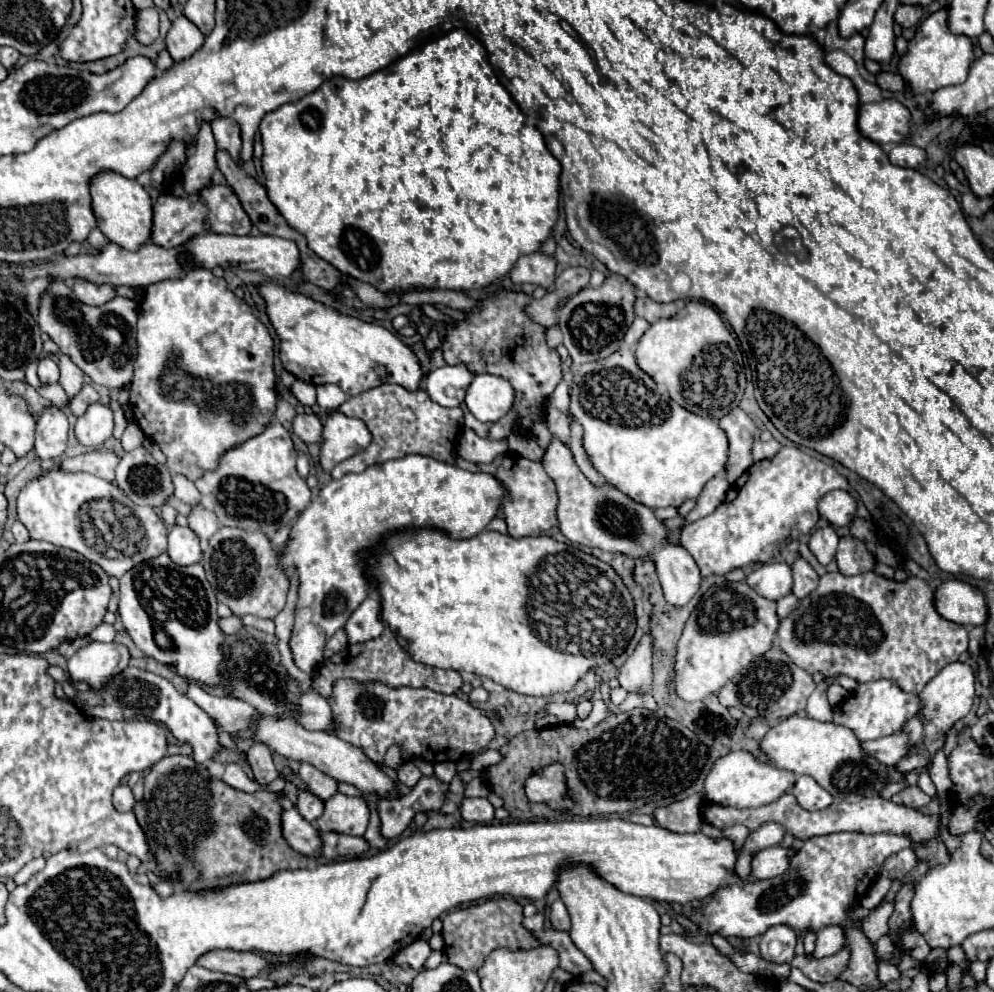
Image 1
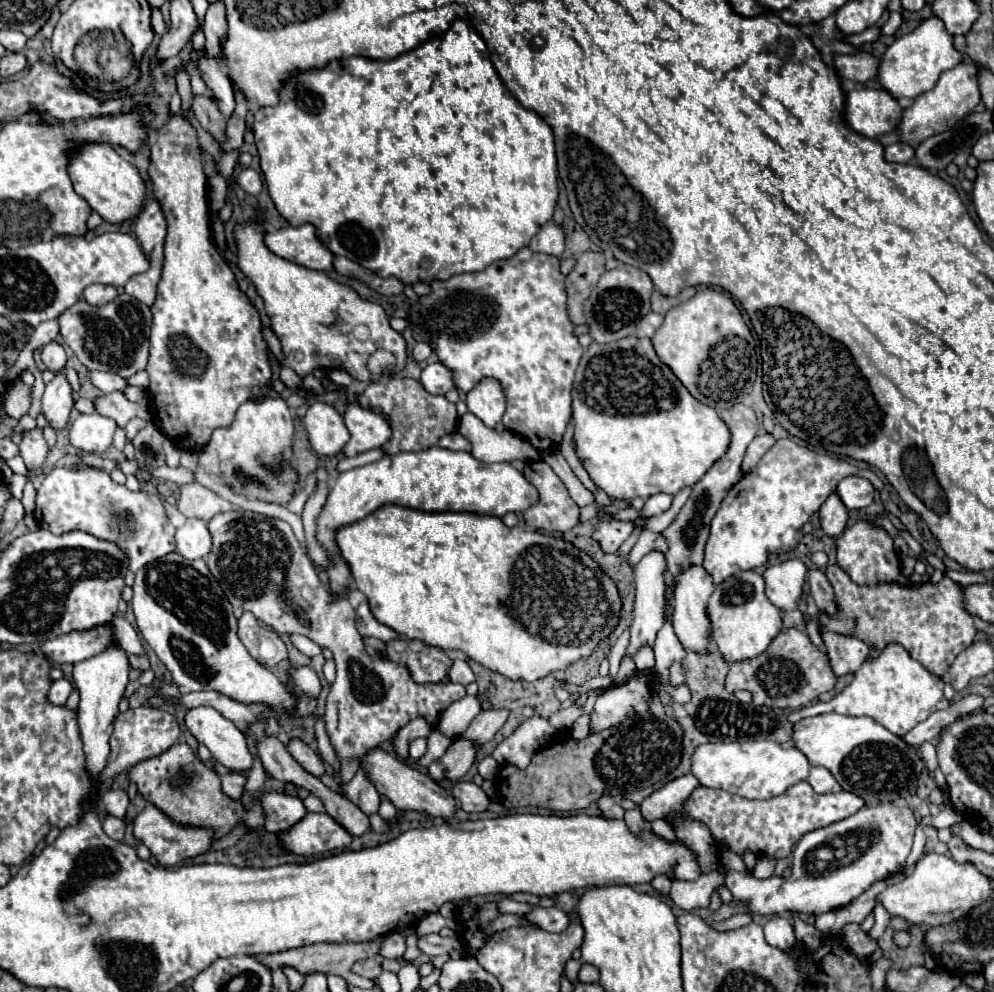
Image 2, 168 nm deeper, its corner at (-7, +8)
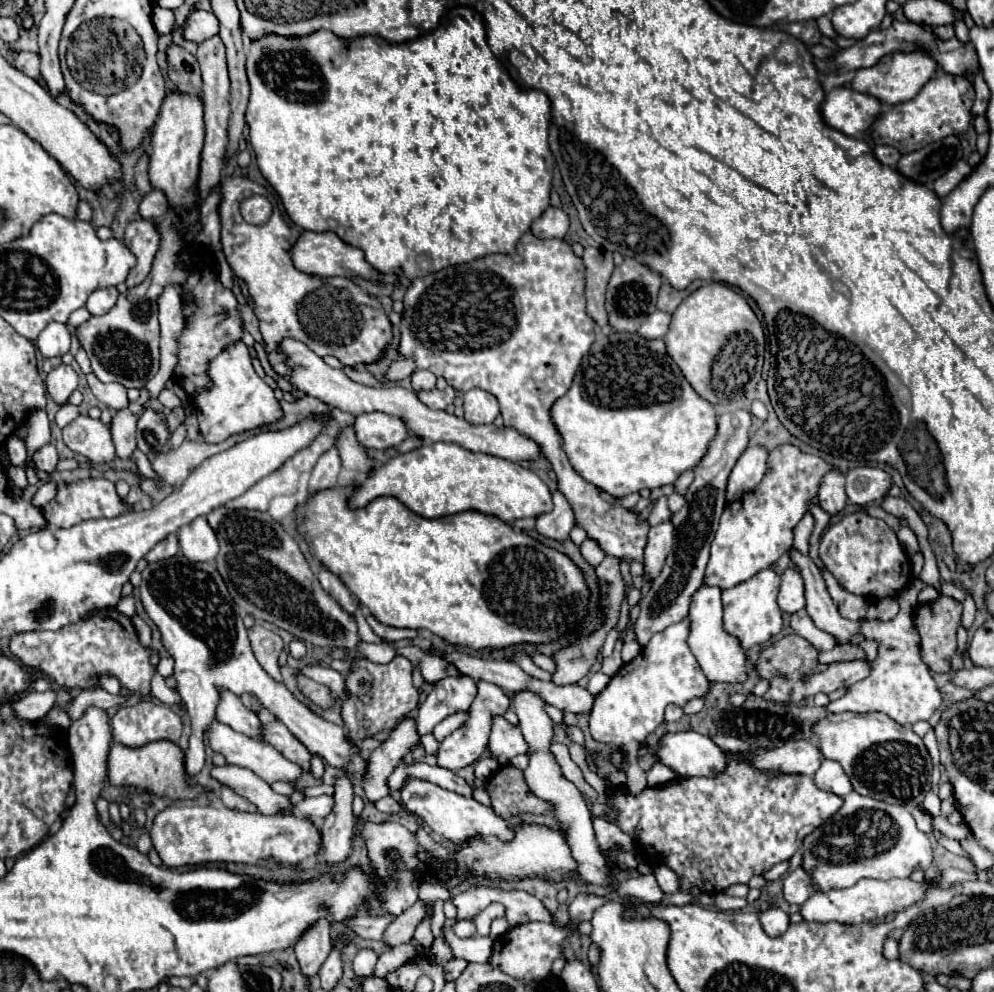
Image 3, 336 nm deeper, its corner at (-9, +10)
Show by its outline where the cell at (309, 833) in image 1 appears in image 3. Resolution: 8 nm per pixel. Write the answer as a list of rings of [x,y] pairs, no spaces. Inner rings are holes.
[[[229,763],[221,767],[213,765],[211,777],[217,779],[221,785],[231,787],[241,797],[249,799],[253,805],[257,805],[259,813],[263,815],[277,815],[279,809],[291,807],[287,797],[275,793],[263,779],[259,779],[253,771],[247,771],[243,767],[235,767]]]

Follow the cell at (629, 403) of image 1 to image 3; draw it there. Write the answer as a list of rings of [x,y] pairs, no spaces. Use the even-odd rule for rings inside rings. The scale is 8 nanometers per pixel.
[[[615,331],[607,337],[599,337],[589,353],[583,357],[581,361],[581,367],[579,371],[575,373],[575,379],[573,379],[573,385],[571,389],[559,397],[553,407],[551,407],[551,421],[555,423],[555,429],[559,431],[561,435],[561,447],[569,459],[569,463],[575,467],[575,471],[589,483],[597,485],[599,489],[607,491],[609,495],[629,495],[629,493],[639,493],[641,489],[655,489],[655,487],[663,487],[663,485],[671,485],[677,481],[677,477],[687,471],[687,469],[693,469],[701,457],[707,453],[707,445],[709,441],[715,437],[715,431],[717,431],[717,415],[715,415],[715,409],[709,401],[705,401],[703,397],[699,397],[693,387],[689,385],[689,381],[683,377],[681,369],[677,367],[677,363],[667,355],[665,351],[665,343],[661,339],[655,339],[655,341],[649,341],[649,339],[643,339],[639,333],[629,333],[629,331]]]

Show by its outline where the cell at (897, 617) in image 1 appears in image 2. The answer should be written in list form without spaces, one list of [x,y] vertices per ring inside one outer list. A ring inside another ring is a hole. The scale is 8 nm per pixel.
[[[827,565],[825,575],[833,585],[837,611],[831,615],[819,611],[819,629],[861,639],[869,647],[869,659],[877,657],[889,643],[897,643],[929,673],[943,677],[953,659],[975,641],[977,629],[973,617],[963,609],[963,589],[949,577],[939,583],[905,587],[899,583],[857,585],[839,565]]]

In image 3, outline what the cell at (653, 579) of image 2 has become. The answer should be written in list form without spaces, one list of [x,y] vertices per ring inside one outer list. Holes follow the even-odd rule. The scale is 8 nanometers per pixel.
[[[671,519],[651,527],[649,541],[645,547],[645,575],[657,577],[673,545],[673,523]]]

